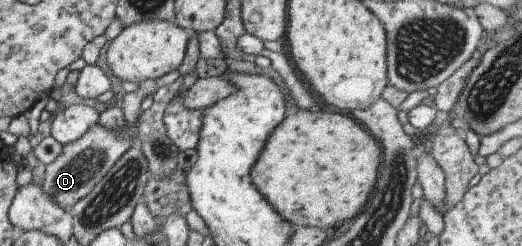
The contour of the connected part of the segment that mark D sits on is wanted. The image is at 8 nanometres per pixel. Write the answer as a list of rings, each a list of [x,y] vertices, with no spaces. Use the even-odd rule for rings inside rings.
[[[143,81],[133,93],[125,93],[121,106],[125,117],[123,129],[109,131],[109,129],[101,127],[100,123],[93,125],[93,127],[89,127],[87,133],[83,133],[83,137],[64,145],[61,155],[53,163],[46,165],[45,178],[41,183],[41,189],[45,191],[45,195],[49,195],[49,199],[53,199],[57,203],[57,207],[61,207],[61,209],[72,208],[82,197],[89,195],[97,182],[101,181],[109,173],[109,169],[117,163],[117,159],[127,149],[137,145],[136,126],[137,117],[141,115],[142,111],[141,103],[147,95],[153,95],[155,91],[155,81]]]

